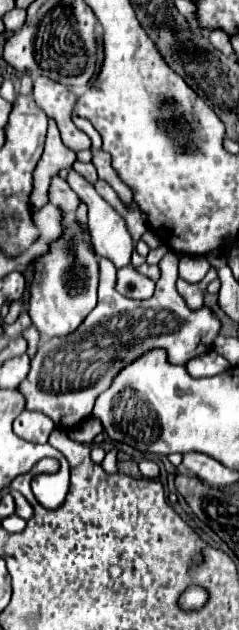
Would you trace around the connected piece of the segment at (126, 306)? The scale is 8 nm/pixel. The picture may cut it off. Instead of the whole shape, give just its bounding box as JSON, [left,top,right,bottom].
[18,250,222,430]

